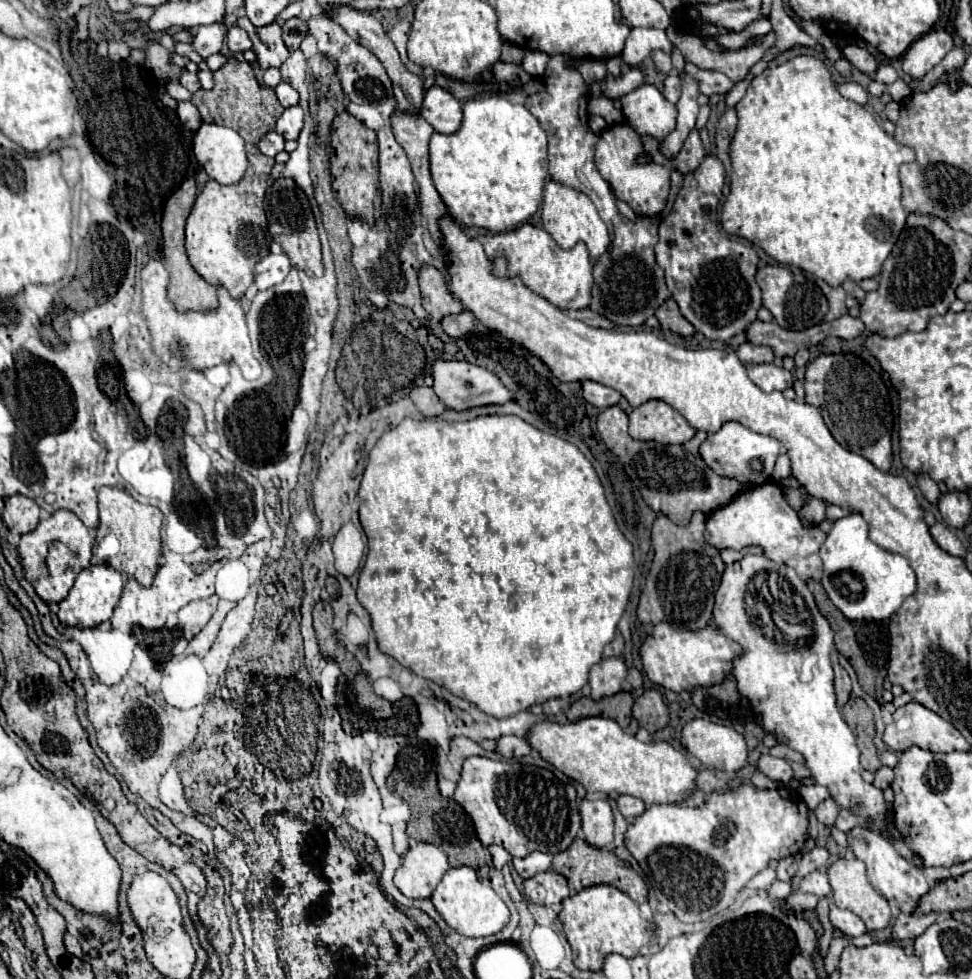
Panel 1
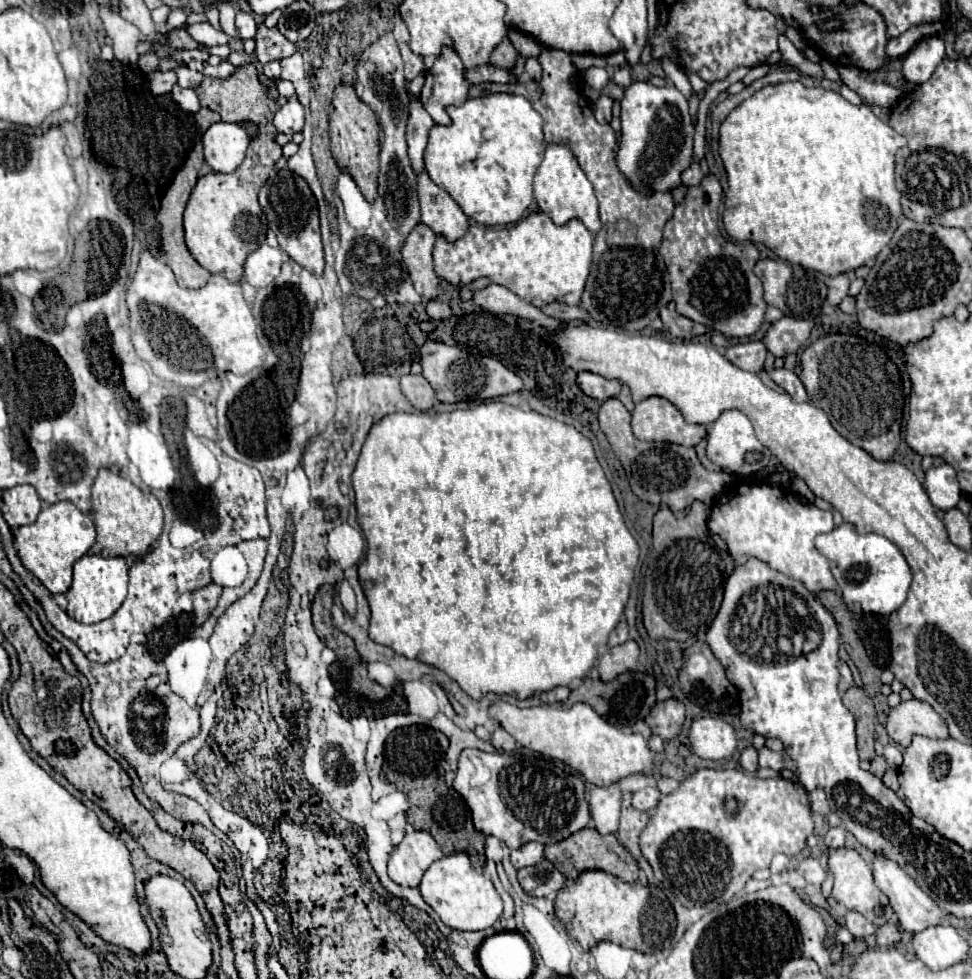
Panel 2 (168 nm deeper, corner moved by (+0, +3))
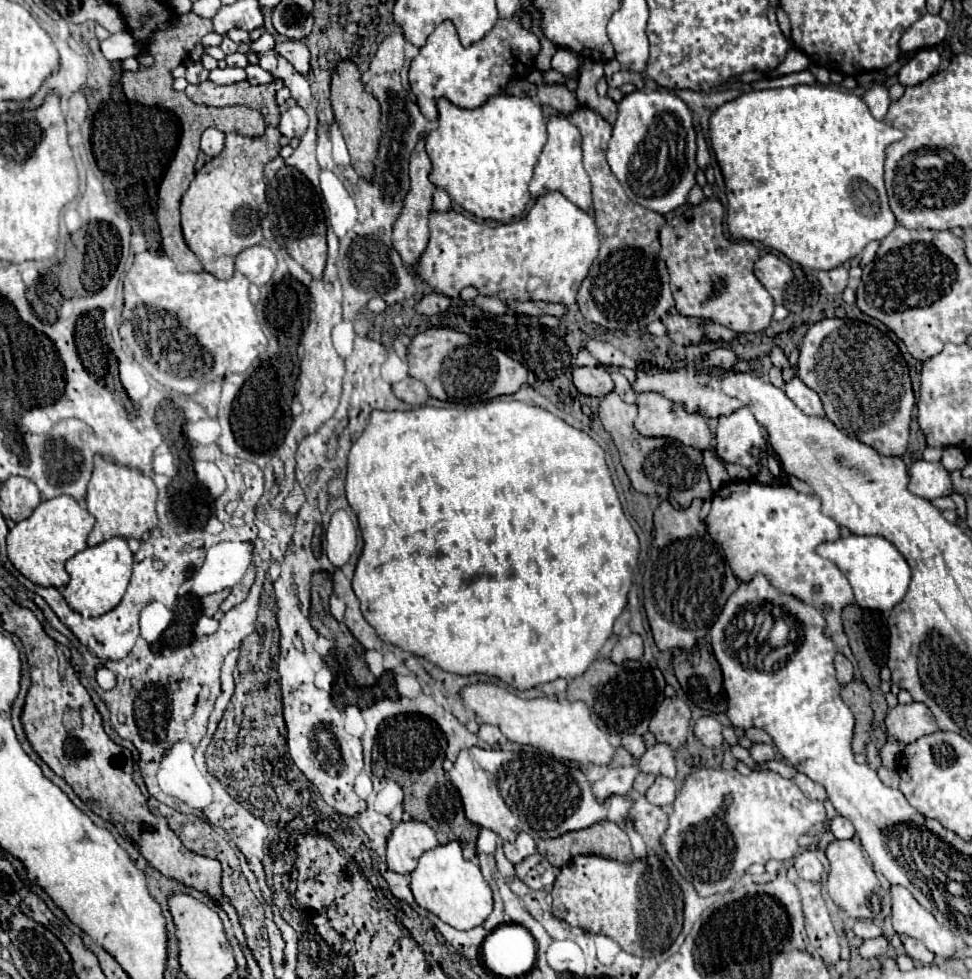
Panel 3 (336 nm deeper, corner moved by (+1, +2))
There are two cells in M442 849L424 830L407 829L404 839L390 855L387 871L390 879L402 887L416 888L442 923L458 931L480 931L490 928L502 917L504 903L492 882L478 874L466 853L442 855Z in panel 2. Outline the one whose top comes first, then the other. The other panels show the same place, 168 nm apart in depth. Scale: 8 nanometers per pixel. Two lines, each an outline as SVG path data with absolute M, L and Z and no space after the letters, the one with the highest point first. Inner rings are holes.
M408 828L402 842L390 855L388 875L402 887L418 889L428 867L440 860L442 854L442 849L431 834Z
M466 853L444 856L433 862L424 873L417 890L432 910L438 914L442 923L458 931L480 931L490 928L502 917L504 903L502 897L492 886L492 882L478 874Z

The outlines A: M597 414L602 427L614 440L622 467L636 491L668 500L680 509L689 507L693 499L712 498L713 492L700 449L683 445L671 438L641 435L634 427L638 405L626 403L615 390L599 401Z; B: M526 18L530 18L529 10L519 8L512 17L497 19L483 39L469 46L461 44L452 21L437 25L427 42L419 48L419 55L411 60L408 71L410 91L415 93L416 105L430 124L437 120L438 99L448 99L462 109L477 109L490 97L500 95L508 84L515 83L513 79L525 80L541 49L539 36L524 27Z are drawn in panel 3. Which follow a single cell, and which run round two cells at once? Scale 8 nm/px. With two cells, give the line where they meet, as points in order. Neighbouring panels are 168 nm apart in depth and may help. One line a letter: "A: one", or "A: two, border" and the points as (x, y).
A: one
B: one

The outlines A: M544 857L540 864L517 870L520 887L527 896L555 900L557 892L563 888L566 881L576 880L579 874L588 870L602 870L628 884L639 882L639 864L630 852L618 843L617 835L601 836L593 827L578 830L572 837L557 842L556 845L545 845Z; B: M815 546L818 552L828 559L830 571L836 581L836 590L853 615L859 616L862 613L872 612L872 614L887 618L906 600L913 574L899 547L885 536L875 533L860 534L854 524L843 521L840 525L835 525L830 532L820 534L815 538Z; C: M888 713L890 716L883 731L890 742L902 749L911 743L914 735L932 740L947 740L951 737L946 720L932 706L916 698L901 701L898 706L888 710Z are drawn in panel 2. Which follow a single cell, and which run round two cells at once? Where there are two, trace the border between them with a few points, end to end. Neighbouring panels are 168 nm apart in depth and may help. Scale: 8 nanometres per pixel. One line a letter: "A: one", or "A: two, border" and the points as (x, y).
A: two, border (545, 859), (556, 869), (567, 880)
B: one
C: one

